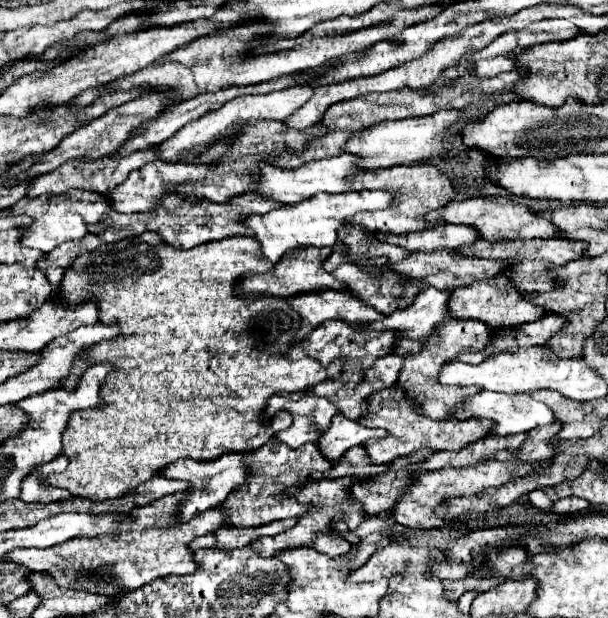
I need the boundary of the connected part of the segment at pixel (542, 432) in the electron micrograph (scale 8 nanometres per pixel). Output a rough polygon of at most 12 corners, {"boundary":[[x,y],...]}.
{"boundary":[[559,426],[527,432],[517,454],[497,452],[491,460],[541,462],[553,456]]}

